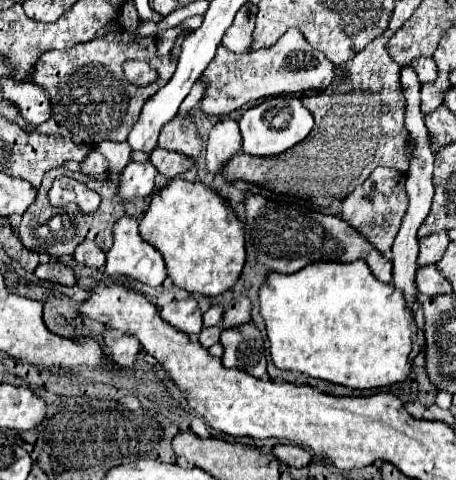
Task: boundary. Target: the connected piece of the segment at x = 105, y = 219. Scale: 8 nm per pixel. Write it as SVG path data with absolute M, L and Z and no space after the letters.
M63 166L57 167L57 169L51 169L49 173L45 173L45 179L39 187L39 193L37 193L37 199L33 201L33 205L29 205L29 209L23 213L23 219L19 223L19 237L23 241L23 245L35 253L47 253L51 257L61 257L61 255L73 255L75 247L83 241L95 241L99 249L103 251L109 251L111 249L111 243L113 243L113 235L111 235L111 229L115 225L117 219L129 215L129 217L137 217L145 211L145 201L143 199L135 199L135 201L117 201L117 183L119 183L119 175L117 173L103 173L95 179L89 179L87 185L89 187L95 187L95 191L101 195L101 205L95 213L91 215L81 215L81 213L69 213L67 207L63 209L55 209L51 207L49 203L49 197L47 197L47 191L51 187L51 183L66 175L67 169Z

